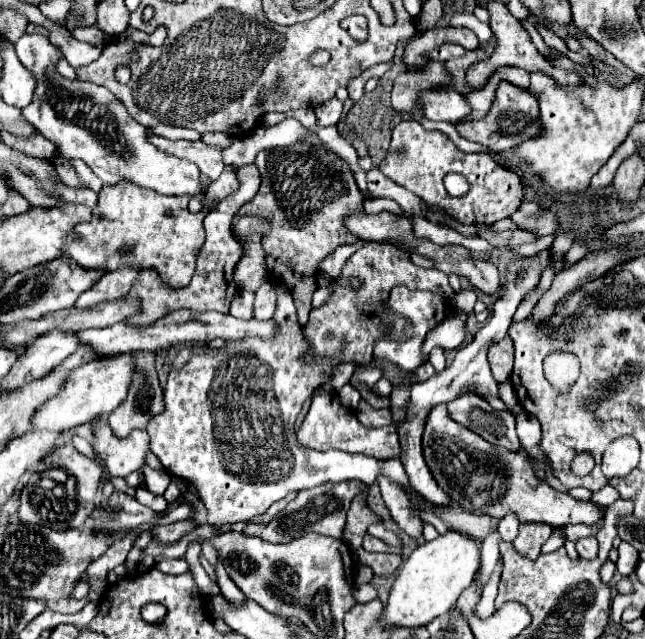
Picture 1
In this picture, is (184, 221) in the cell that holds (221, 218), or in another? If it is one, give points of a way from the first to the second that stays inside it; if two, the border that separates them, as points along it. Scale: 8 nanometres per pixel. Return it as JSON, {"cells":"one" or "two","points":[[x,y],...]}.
{"cells":"two","points":[[197,260],[206,240],[204,229],[205,216],[210,211],[214,211],[214,207],[219,205],[221,200],[235,194],[241,187],[241,184]]}

